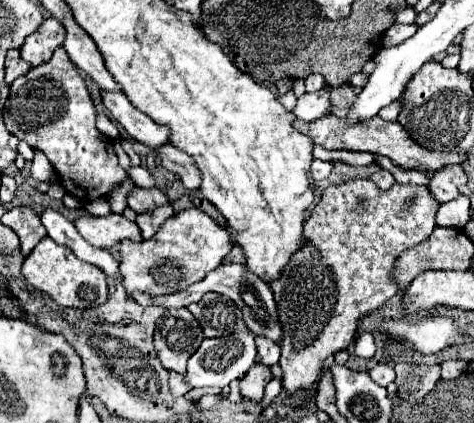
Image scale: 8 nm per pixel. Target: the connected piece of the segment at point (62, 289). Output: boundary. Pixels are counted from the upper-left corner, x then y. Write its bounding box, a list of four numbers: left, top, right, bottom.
[22,237,108,309]

